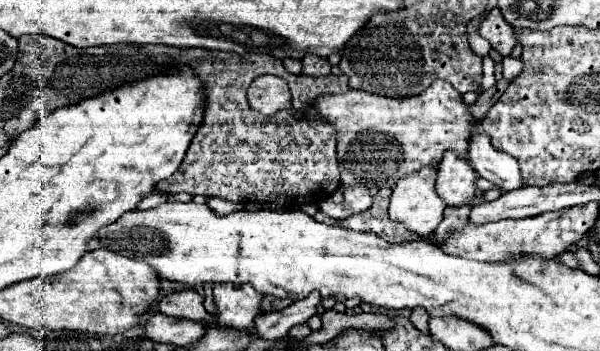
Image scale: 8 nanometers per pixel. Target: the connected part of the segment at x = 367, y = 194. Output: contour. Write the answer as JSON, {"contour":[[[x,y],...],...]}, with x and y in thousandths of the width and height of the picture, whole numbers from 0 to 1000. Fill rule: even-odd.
{"contour":[[[570,533],[573,544],[573,578],[560,584],[553,567],[537,573],[530,590],[540,601],[547,618],[557,624],[577,624],[597,601],[610,601],[620,584],[620,544],[610,533]]]}

